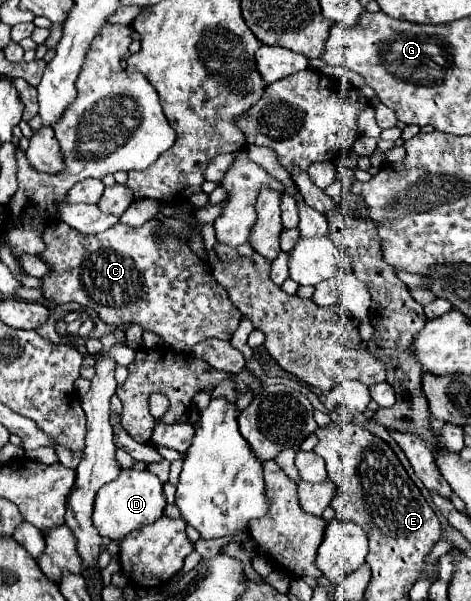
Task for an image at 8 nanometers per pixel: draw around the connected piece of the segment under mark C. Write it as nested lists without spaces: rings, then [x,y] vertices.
[[[147,221],[141,227],[127,227],[123,223],[117,223],[103,233],[81,235],[81,241],[77,241],[81,249],[73,249],[73,229],[61,231],[59,247],[59,225],[51,225],[51,229],[43,231],[43,243],[47,243],[47,249],[43,251],[41,261],[49,267],[49,271],[41,277],[43,297],[57,305],[69,301],[85,305],[97,311],[101,321],[107,325],[137,323],[145,331],[157,333],[171,349],[183,353],[189,353],[195,343],[201,343],[205,339],[229,341],[241,319],[239,309],[229,301],[227,291],[215,281],[215,277],[207,269],[207,263],[197,257],[191,247],[173,237],[167,237],[163,241],[153,239],[153,231],[157,229],[157,225],[157,221]]]

